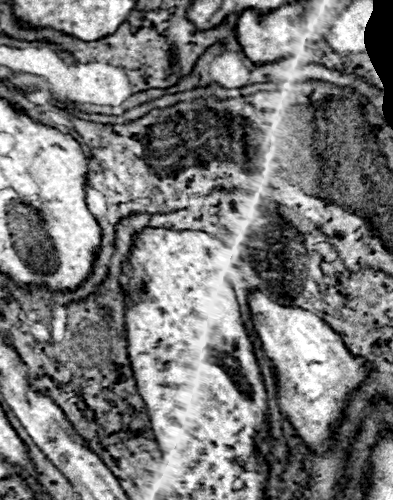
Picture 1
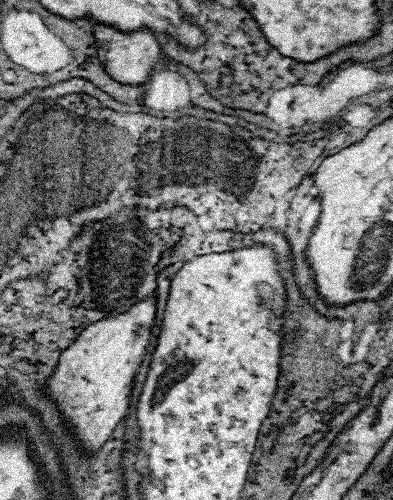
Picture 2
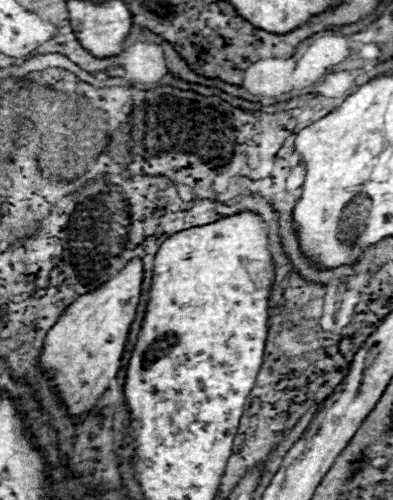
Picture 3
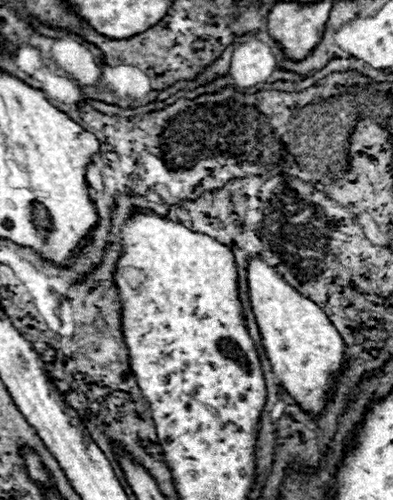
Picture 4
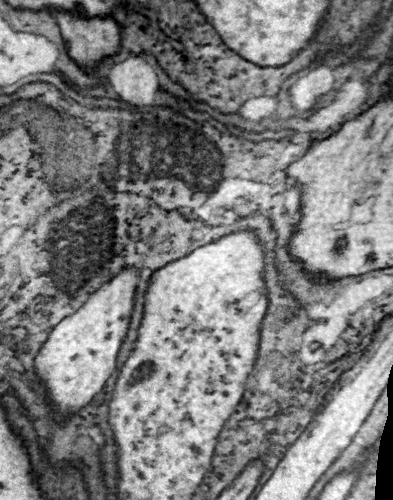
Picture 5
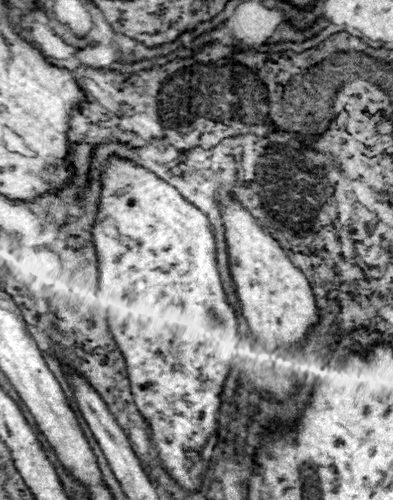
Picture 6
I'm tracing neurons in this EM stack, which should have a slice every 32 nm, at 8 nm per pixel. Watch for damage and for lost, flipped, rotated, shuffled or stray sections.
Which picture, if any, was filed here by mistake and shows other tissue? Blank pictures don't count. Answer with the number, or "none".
none

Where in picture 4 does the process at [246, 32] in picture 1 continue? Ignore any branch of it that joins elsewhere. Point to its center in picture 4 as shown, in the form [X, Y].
[298, 29]

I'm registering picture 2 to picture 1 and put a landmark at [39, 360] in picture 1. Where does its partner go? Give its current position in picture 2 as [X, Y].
[363, 381]

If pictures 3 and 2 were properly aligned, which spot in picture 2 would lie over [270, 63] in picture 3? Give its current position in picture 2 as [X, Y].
[295, 90]

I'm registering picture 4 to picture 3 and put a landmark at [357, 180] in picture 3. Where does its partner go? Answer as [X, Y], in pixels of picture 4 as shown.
[38, 186]

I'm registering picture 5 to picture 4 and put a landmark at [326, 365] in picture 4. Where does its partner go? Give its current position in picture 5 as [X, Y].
[45, 384]

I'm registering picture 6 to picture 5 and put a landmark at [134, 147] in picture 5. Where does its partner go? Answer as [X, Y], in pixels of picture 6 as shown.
[245, 92]

